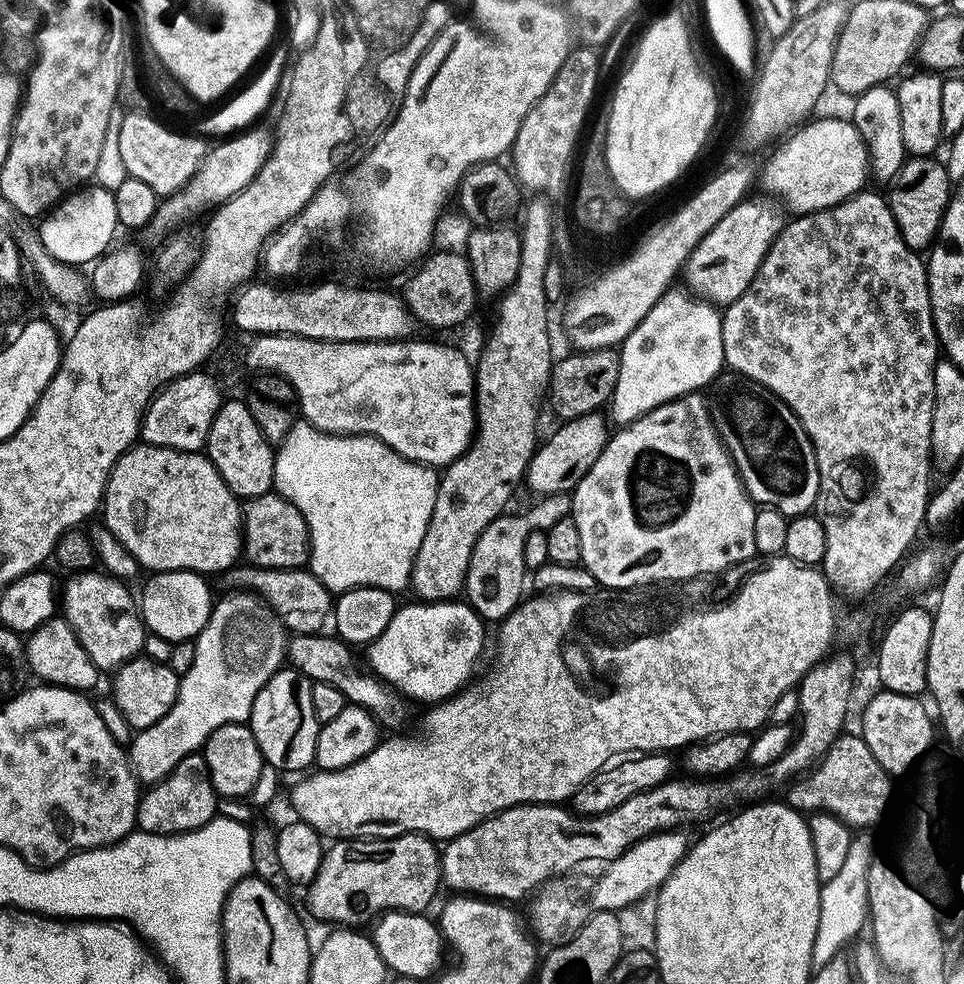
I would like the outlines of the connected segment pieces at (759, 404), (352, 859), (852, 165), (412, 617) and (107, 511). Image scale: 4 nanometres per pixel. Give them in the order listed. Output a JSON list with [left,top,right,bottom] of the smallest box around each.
[[710,374,820,518],[307,832,441,926],[758,116,870,214],[367,598,484,706],[102,442,242,574]]

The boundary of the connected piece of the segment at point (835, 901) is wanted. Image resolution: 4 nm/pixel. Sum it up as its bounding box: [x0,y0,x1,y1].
[812,830,874,966]

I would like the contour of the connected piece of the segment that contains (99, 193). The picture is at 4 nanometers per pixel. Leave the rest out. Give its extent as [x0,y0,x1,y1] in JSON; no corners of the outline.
[38,186,116,266]

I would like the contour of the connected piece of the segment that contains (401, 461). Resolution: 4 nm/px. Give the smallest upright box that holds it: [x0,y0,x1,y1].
[274,422,438,594]

